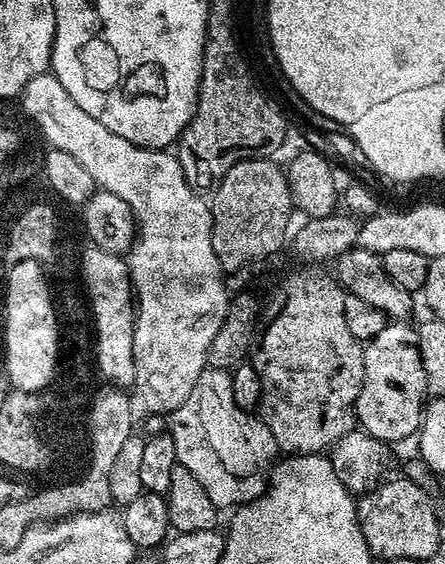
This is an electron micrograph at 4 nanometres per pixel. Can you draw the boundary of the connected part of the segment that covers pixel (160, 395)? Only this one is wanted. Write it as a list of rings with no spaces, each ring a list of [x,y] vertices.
[[[53,74],[32,78],[20,93],[22,108],[34,119],[50,148],[67,151],[76,158],[94,179],[95,185],[104,191],[111,191],[131,207],[136,221],[134,243],[128,253],[130,287],[136,305],[134,313],[134,355],[133,395],[150,412],[174,413],[192,394],[192,386],[200,378],[202,369],[207,367],[206,352],[212,346],[212,338],[224,322],[228,307],[226,284],[216,250],[212,250],[212,208],[201,200],[199,193],[184,178],[177,155],[170,150],[141,148],[138,144],[112,134],[108,126],[100,126],[92,114],[80,110],[72,102],[72,94],[60,86]]]

